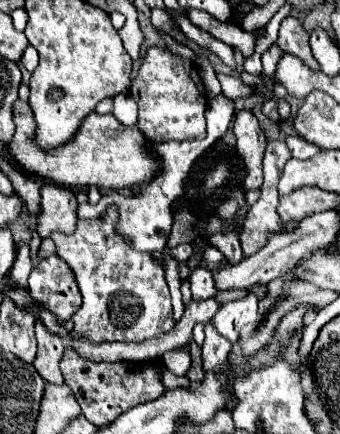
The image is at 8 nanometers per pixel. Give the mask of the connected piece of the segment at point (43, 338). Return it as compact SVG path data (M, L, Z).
M39 321L35 323L35 335L37 335L37 357L33 361L37 373L53 385L63 385L63 375L59 371L59 361L63 355L63 341L59 337L51 337Z

